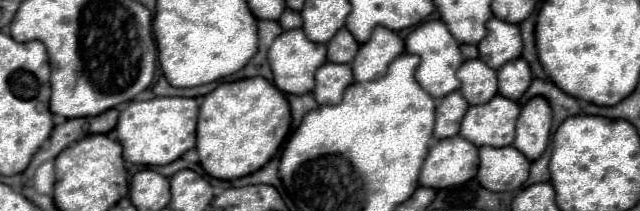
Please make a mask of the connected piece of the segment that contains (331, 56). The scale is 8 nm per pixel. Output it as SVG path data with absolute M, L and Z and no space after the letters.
M340 29L328 43L328 61L350 63L358 51L358 43L348 29Z

